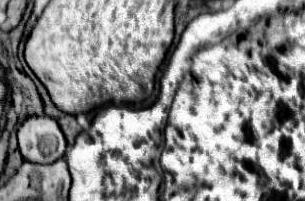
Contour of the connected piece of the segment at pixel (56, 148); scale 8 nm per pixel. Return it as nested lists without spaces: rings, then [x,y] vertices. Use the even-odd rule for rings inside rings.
[[[30,116],[18,128],[18,144],[22,158],[38,164],[52,164],[66,152],[64,134],[50,116]]]

